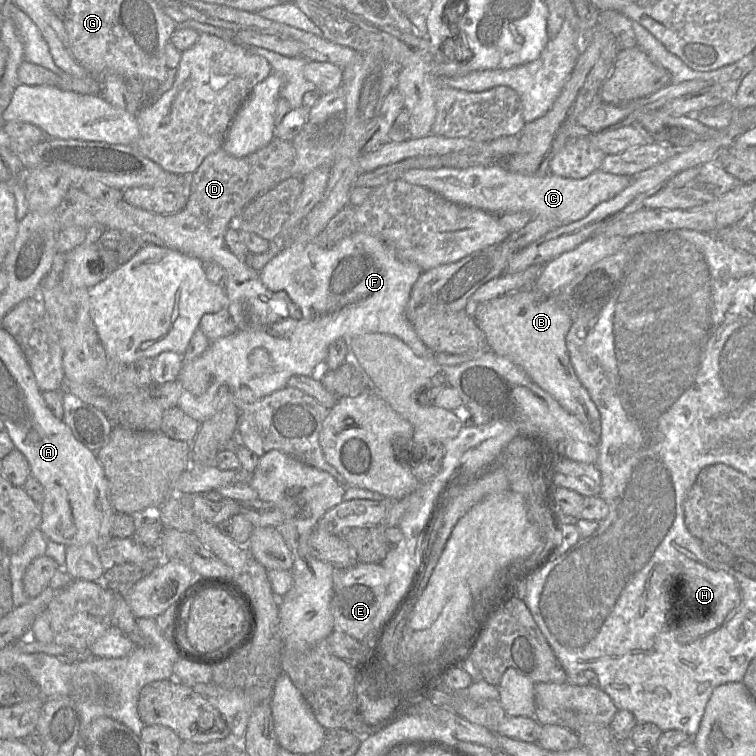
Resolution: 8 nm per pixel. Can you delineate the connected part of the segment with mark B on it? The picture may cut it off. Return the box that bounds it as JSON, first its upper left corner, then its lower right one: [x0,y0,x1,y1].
[473,288,600,439]

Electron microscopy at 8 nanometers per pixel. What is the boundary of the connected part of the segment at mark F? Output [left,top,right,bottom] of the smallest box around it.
[176,231,438,423]

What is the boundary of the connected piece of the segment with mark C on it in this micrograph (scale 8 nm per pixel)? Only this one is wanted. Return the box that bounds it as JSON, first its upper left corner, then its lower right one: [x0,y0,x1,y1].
[402,165,632,227]

